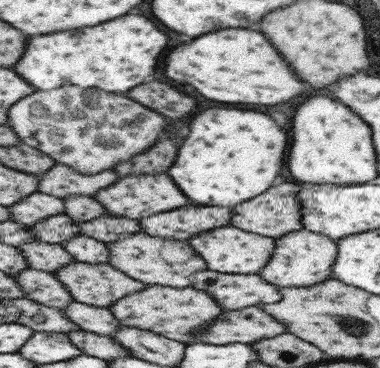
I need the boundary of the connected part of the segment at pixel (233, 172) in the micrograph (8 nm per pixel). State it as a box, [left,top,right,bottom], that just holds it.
[169,108,287,206]

